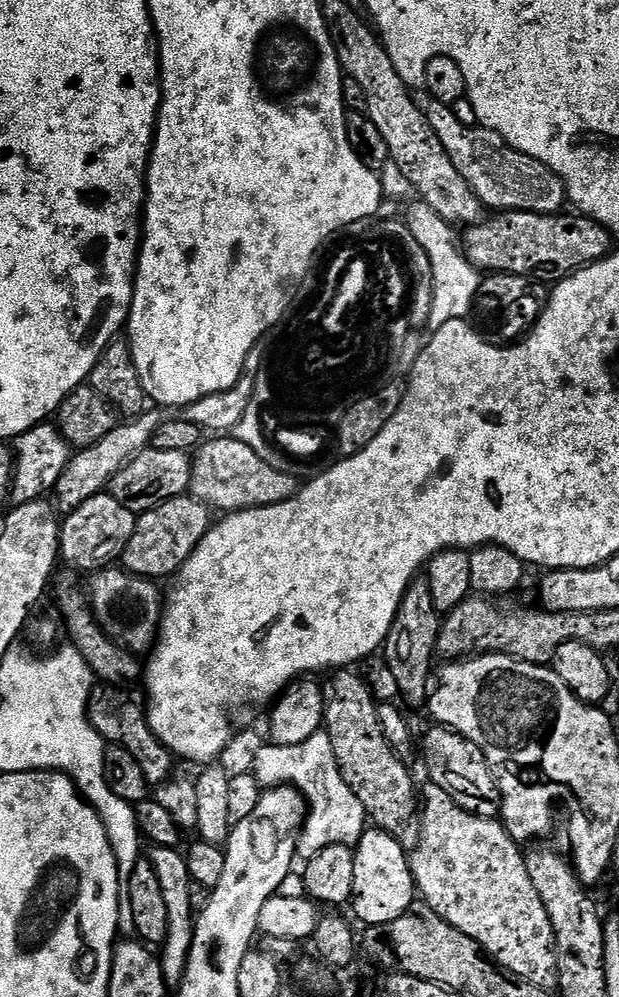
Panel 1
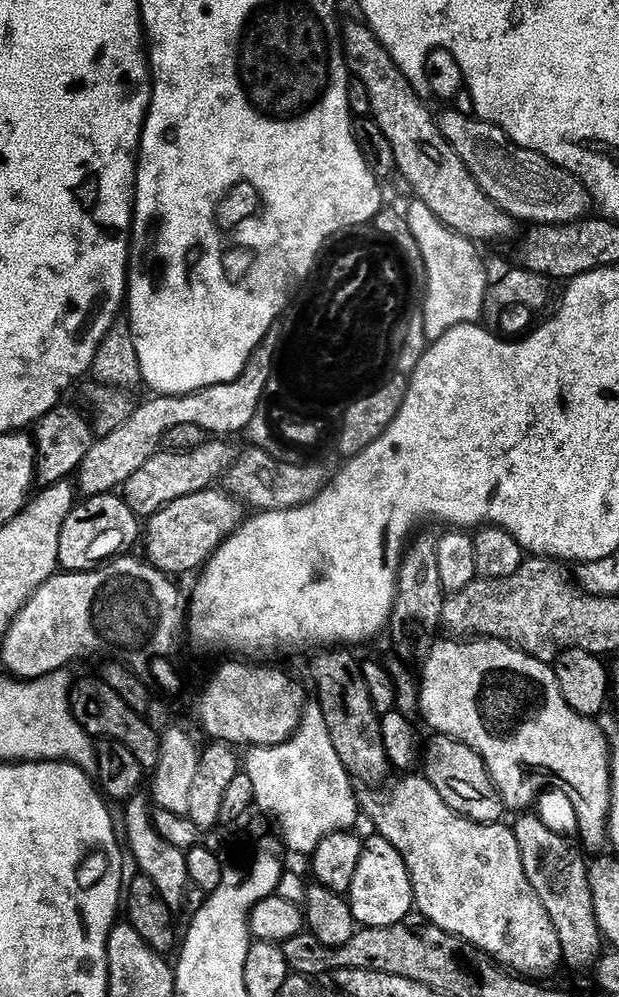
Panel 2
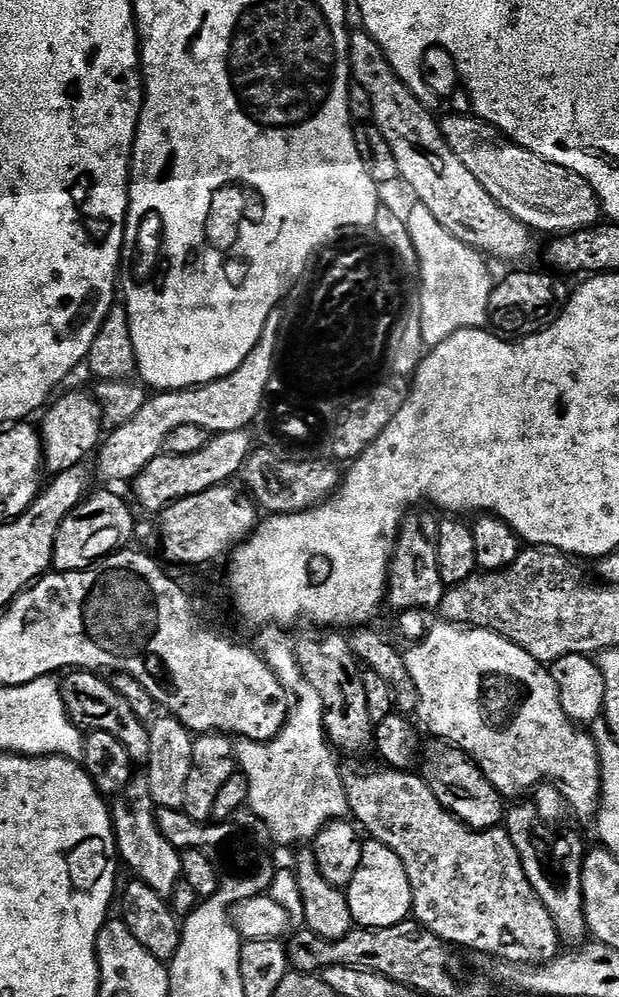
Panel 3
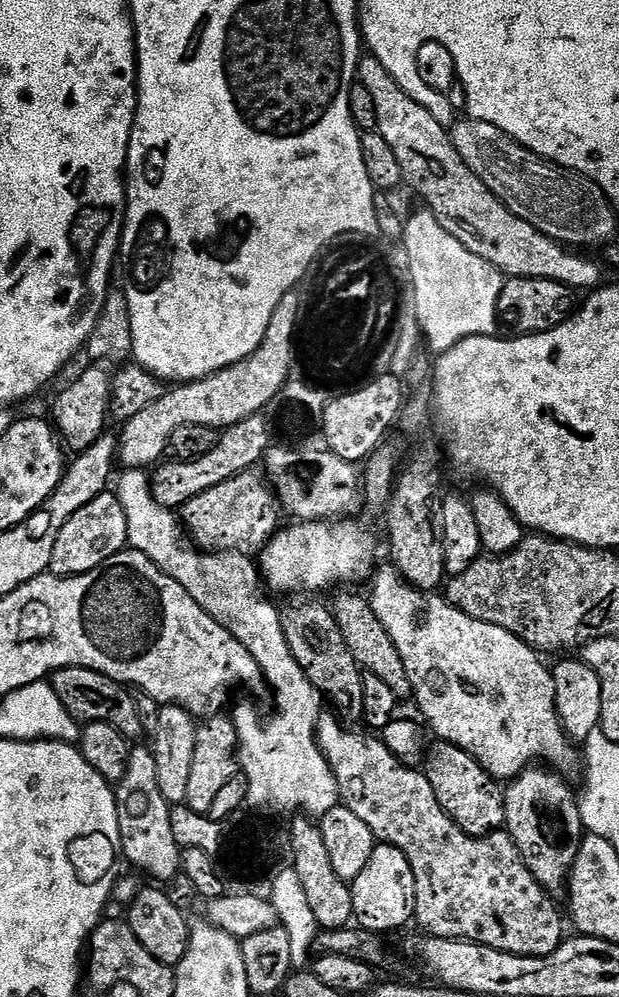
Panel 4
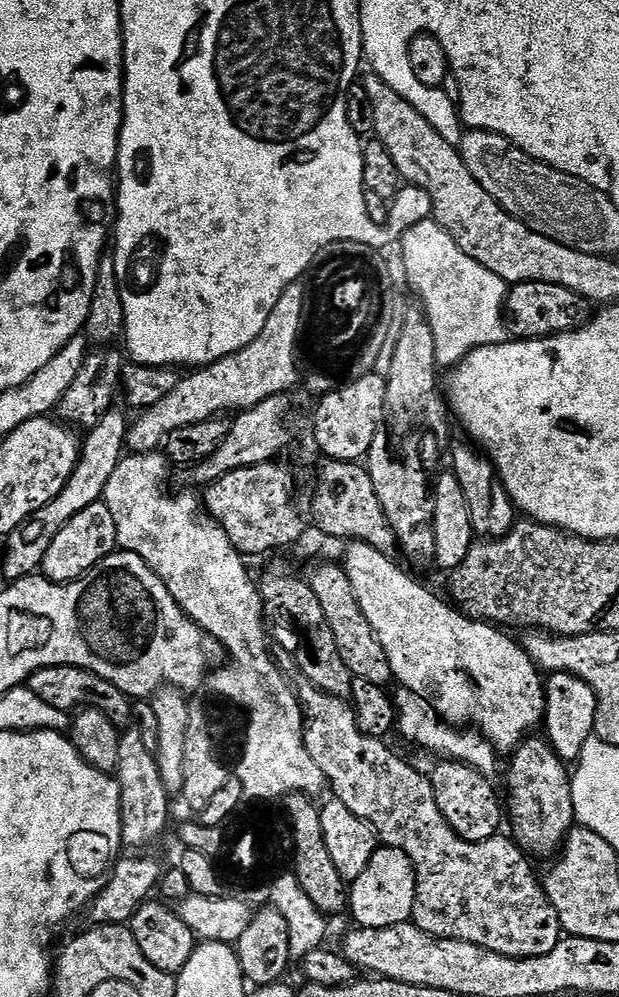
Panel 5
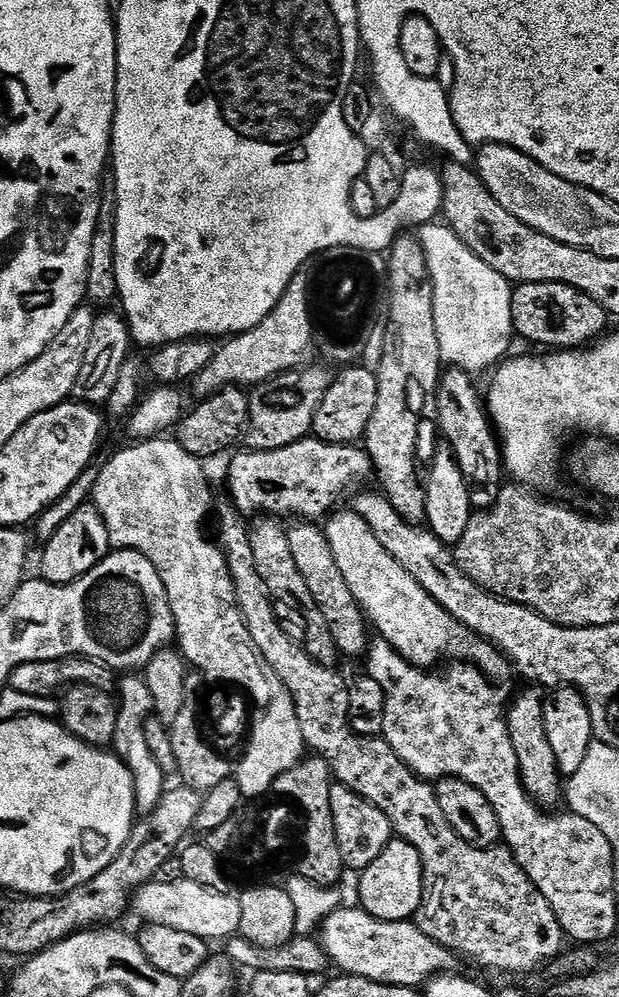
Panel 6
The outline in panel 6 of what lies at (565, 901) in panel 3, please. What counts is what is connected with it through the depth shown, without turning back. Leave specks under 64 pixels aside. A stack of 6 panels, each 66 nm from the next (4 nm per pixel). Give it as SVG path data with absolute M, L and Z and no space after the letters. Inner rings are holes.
M539 687L524 688L512 700L506 710L510 742L514 742L514 754L518 754L518 770L522 786L528 791L528 797L535 800L545 810L561 807L566 796L566 784L560 774L558 758L554 758L554 749L550 747L550 738L546 734L544 721L545 693Z

